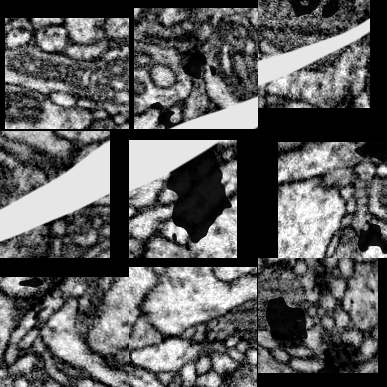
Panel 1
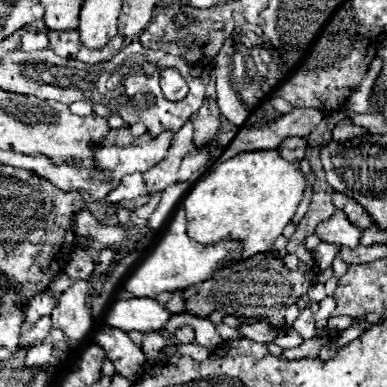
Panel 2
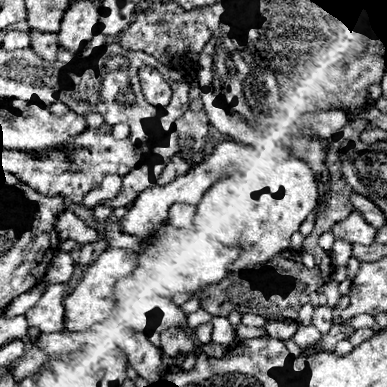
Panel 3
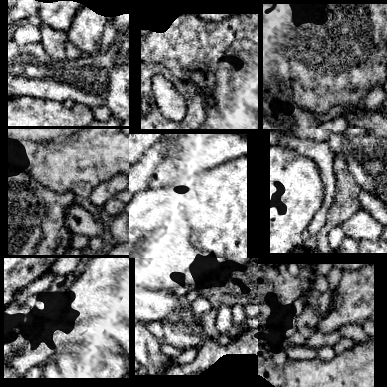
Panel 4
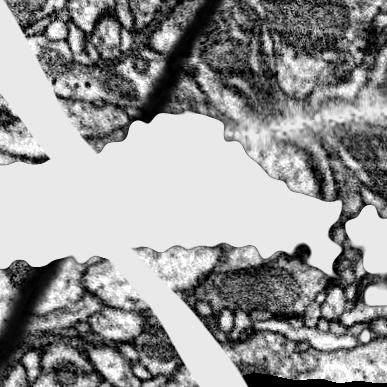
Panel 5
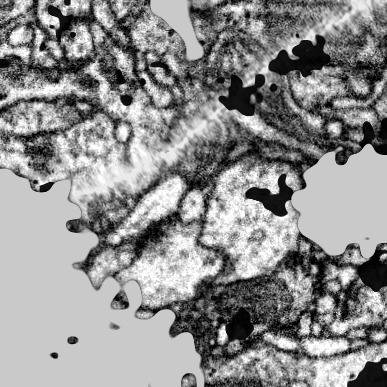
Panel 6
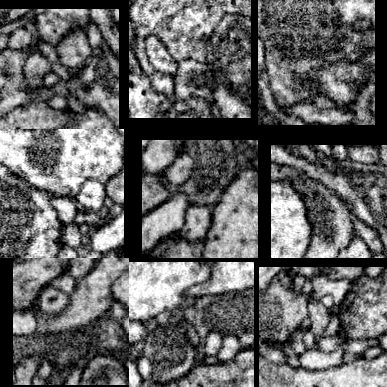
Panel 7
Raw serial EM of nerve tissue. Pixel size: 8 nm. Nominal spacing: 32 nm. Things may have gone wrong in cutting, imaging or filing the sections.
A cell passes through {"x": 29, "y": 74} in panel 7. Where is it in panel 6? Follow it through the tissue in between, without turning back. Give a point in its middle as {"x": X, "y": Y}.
{"x": 42, "y": 58}

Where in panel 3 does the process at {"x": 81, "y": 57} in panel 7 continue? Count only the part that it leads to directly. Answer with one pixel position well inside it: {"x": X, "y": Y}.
{"x": 79, "y": 25}

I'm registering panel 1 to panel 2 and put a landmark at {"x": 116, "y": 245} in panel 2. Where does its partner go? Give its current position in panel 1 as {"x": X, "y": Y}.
{"x": 87, "y": 246}

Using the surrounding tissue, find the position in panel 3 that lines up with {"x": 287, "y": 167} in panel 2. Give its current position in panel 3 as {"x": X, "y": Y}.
{"x": 305, "y": 166}

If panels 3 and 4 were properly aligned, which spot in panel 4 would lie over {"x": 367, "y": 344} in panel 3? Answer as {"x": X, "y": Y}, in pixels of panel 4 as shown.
{"x": 351, "y": 351}

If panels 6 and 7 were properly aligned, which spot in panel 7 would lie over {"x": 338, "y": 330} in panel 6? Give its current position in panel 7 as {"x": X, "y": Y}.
{"x": 332, "y": 344}

